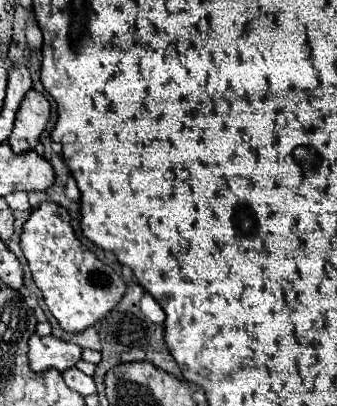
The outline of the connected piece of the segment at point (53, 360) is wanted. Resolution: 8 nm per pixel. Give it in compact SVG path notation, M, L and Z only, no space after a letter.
M33 334L28 341L30 368L34 372L44 372L48 368L58 368L60 372L72 368L80 360L82 348L70 342L64 342L56 336L38 336Z

